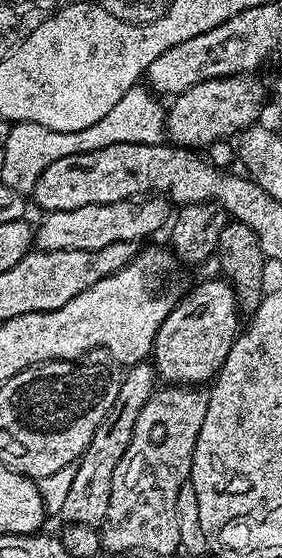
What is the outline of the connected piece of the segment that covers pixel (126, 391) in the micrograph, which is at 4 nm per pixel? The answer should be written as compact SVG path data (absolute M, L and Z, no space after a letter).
M151 363L131 365L123 373L114 406L108 411L106 418L102 418L94 438L90 438L90 446L75 465L74 482L70 482L66 502L62 502L62 510L58 513L65 525L81 524L91 528L103 525L106 510L110 507L110 482L114 482L114 466L122 462L122 454L126 454L126 446L130 446L130 438L134 434L134 422L138 422L142 406L146 406L157 387L158 377Z

